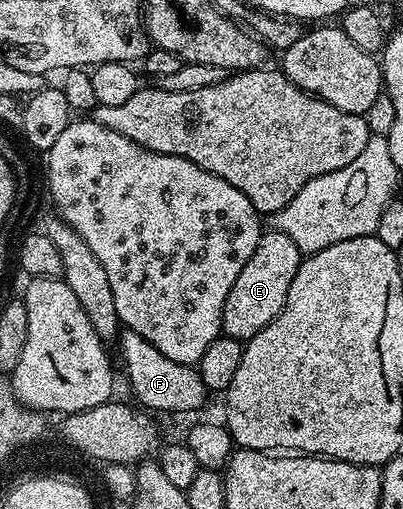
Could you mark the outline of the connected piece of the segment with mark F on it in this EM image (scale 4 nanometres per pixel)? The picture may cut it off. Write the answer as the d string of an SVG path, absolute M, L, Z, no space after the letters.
M128 328L119 332L116 338L117 345L118 353L122 356L122 369L126 372L126 381L134 392L133 400L143 410L153 411L155 414L194 413L205 403L208 391L195 366L181 365L168 359L168 355L156 351L156 347L152 347L152 343L144 339L144 335Z

